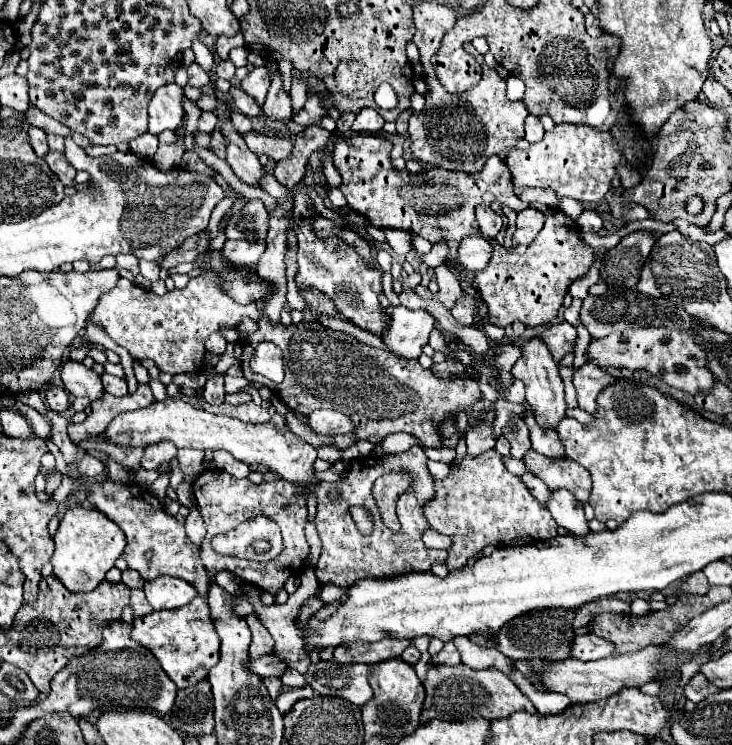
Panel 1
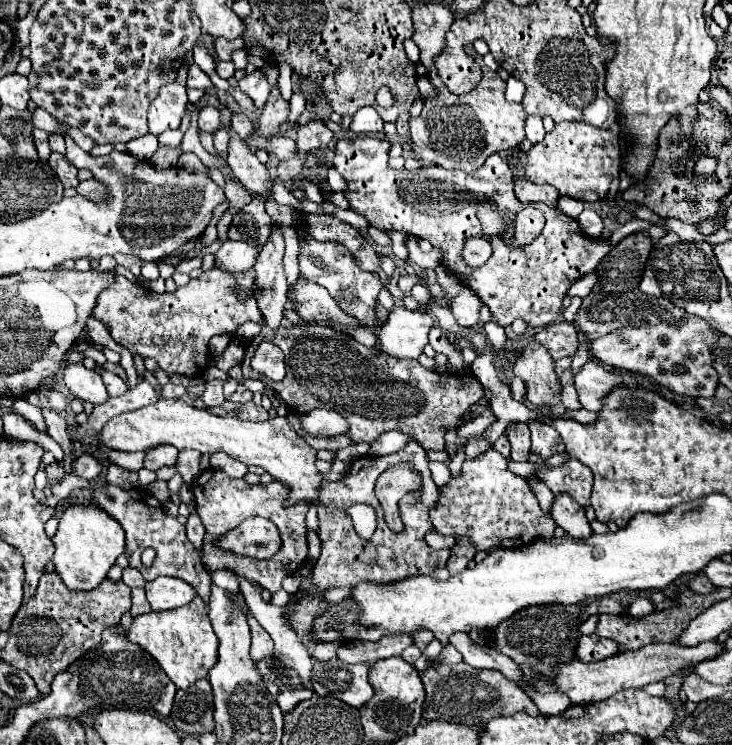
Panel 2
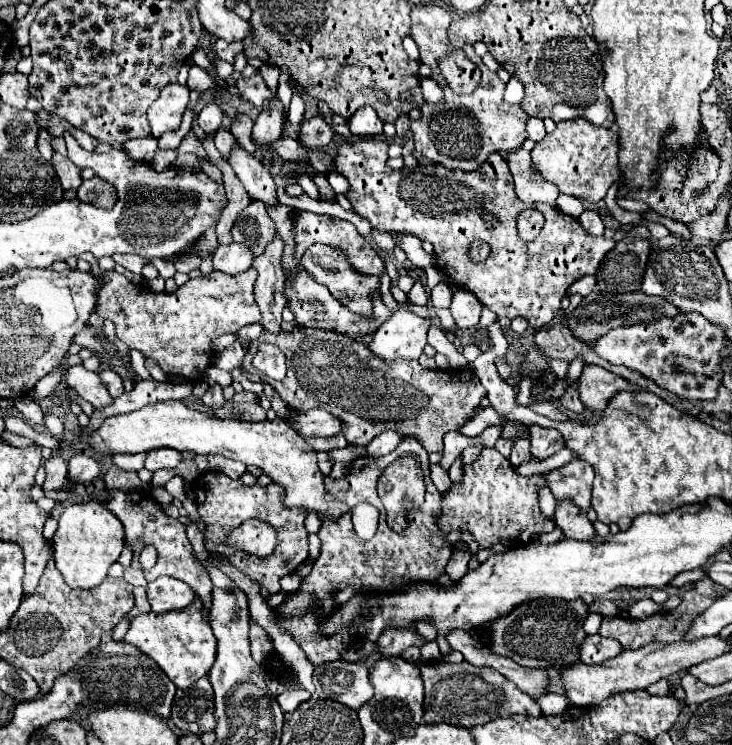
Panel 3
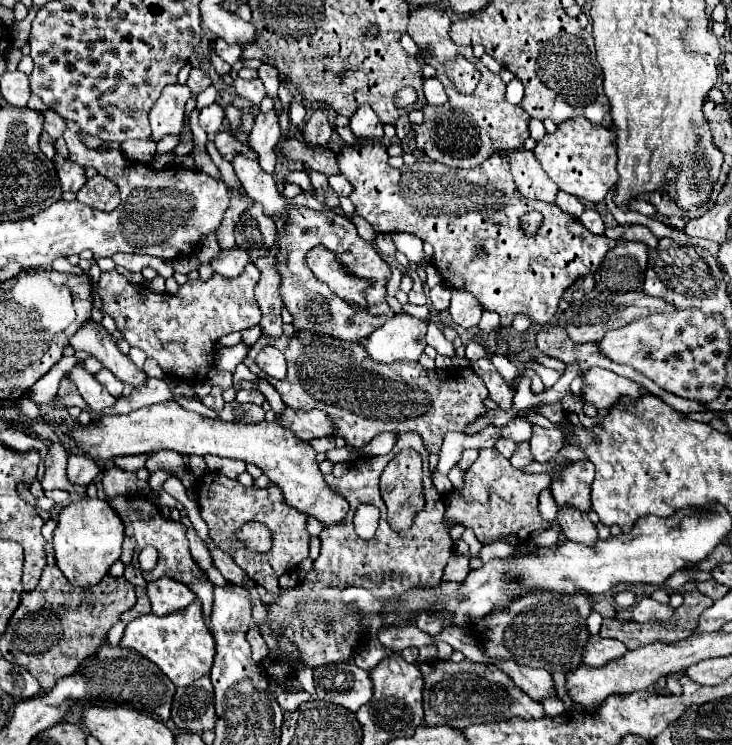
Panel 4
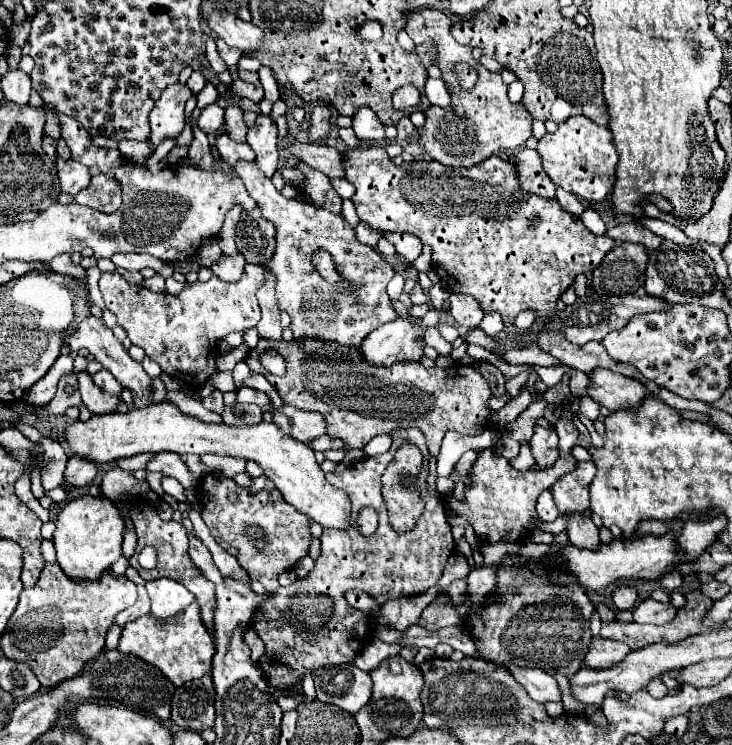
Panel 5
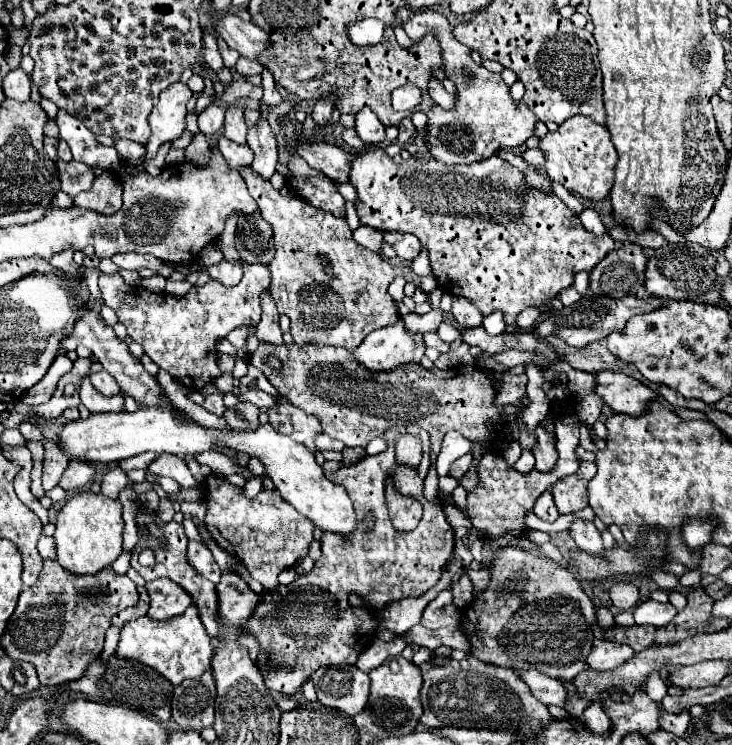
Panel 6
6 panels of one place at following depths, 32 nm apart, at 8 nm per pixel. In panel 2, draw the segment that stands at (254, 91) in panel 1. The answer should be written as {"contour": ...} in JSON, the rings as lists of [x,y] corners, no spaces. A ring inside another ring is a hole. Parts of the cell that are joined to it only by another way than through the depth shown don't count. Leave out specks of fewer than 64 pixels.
{"contour":[[[256,70],[254,74],[250,76],[244,76],[242,80],[238,80],[238,88],[248,96],[252,98],[252,102],[256,104],[256,108],[264,108],[268,96],[270,96],[270,88],[268,88],[268,82],[264,80],[264,74],[260,70]]]}

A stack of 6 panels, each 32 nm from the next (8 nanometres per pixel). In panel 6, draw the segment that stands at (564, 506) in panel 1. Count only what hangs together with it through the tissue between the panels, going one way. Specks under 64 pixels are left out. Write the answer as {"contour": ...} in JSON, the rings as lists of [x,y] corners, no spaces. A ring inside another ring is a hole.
{"contour":[[[582,520],[572,522],[570,534],[574,536],[574,542],[578,544],[578,548],[582,548],[584,552],[590,552],[590,554],[596,554],[596,556],[604,554],[602,536],[592,522],[582,522]]]}

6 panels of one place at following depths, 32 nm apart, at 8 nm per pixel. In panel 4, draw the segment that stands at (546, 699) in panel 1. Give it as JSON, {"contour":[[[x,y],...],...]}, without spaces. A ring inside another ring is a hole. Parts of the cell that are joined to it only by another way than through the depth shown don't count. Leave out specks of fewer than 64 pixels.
{"contour":[[[558,696],[544,700],[542,706],[544,706],[544,710],[546,710],[546,716],[559,716],[565,712],[564,703]]]}

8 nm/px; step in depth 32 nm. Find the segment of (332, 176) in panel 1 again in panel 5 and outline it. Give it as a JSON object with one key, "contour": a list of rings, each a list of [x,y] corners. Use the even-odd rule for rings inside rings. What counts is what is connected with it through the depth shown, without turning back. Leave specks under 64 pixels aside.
{"contour":[[[332,180],[332,186],[342,198],[352,198],[354,196],[354,186],[348,180]]]}

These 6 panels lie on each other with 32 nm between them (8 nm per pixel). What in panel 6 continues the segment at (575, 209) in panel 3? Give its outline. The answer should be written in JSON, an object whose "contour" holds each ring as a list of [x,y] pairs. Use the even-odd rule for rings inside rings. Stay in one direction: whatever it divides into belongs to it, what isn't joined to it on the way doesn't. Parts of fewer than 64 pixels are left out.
{"contour":[[[551,180],[551,185],[554,194],[556,194],[573,212],[576,214],[580,214],[584,209],[583,205],[568,191],[566,190],[560,183],[557,183]]]}

